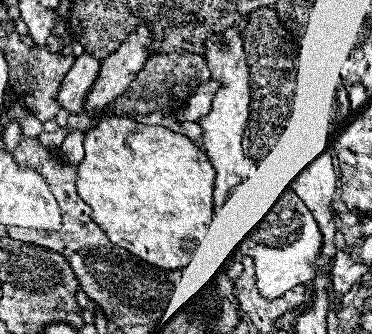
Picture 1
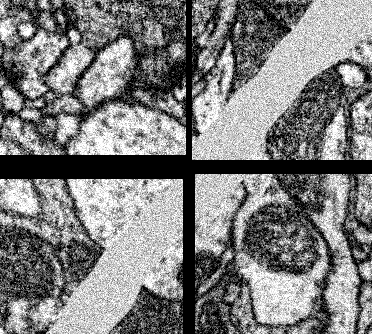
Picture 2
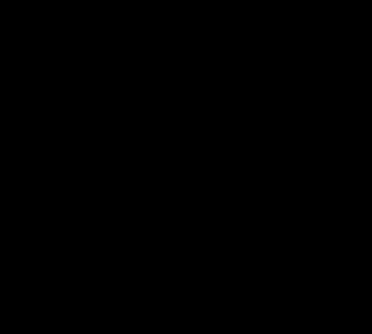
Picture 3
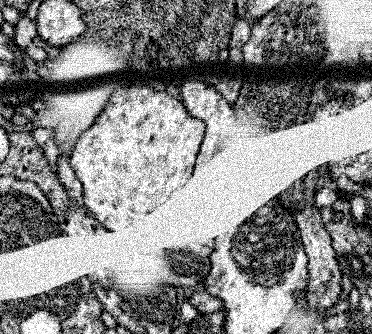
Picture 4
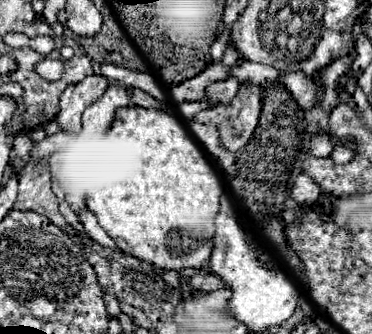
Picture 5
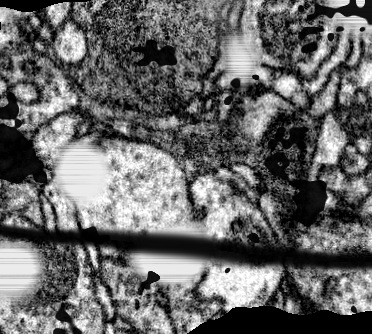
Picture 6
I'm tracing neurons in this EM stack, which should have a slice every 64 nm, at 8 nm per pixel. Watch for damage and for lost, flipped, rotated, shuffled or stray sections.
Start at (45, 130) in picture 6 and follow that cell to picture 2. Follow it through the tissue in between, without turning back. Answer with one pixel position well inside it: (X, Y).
(60, 80)

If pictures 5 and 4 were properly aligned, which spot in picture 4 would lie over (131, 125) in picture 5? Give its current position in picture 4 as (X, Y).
(120, 106)

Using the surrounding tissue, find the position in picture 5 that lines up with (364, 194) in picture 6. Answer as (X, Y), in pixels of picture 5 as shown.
(349, 181)

